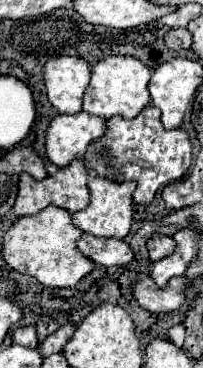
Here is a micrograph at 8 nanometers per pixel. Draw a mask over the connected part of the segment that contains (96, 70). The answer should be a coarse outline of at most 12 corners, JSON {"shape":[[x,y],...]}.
{"shape":[[136,57],[92,67],[82,111],[134,119],[150,103]]}

